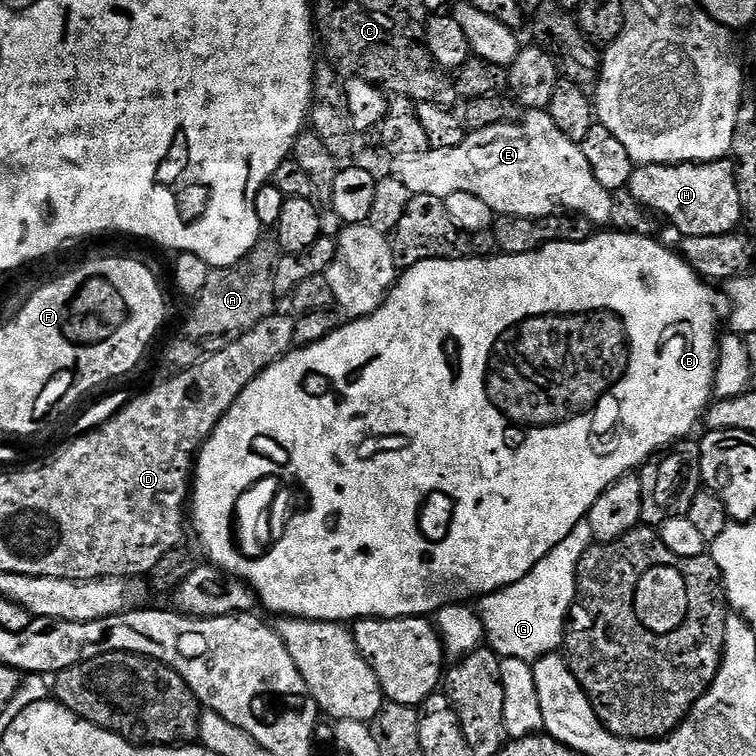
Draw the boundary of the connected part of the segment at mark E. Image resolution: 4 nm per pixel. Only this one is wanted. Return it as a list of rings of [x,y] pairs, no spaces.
[[[532,110],[519,122],[499,124],[486,130],[468,132],[461,144],[453,148],[432,148],[421,156],[399,161],[400,181],[411,190],[413,196],[443,196],[457,193],[474,194],[490,206],[496,216],[517,216],[518,218],[542,218],[557,214],[584,216],[593,226],[608,226],[616,212],[613,193],[601,186],[586,162],[581,145],[575,144],[562,130],[554,126],[547,111]]]

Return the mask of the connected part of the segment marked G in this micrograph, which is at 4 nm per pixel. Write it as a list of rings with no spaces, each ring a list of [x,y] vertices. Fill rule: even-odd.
[[[581,522],[578,526],[574,526],[574,530],[570,530],[570,534],[566,534],[566,538],[562,542],[558,542],[558,546],[554,546],[554,550],[550,550],[550,554],[546,554],[546,558],[542,558],[542,562],[538,562],[538,566],[534,566],[534,570],[530,570],[530,574],[526,574],[526,578],[514,582],[509,588],[502,588],[499,592],[491,592],[490,595],[483,597],[479,601],[478,611],[480,613],[480,621],[484,624],[487,647],[491,648],[501,658],[518,658],[519,660],[527,660],[529,662],[535,662],[544,656],[553,655],[564,643],[564,633],[568,618],[572,611],[572,605],[576,602],[576,571],[580,565],[580,560],[586,554],[586,550],[591,548],[593,543],[594,537],[590,526],[587,522]]]

